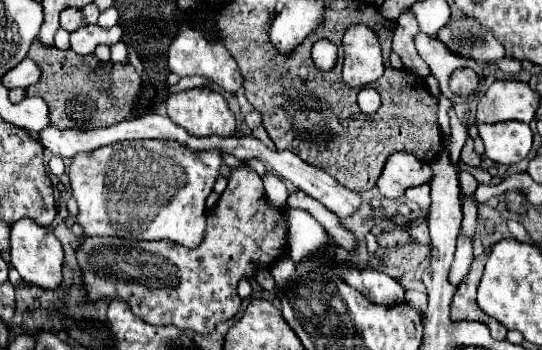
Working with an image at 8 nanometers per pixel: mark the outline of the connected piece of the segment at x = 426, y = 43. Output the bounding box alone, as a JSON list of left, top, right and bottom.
[416,33,484,103]

